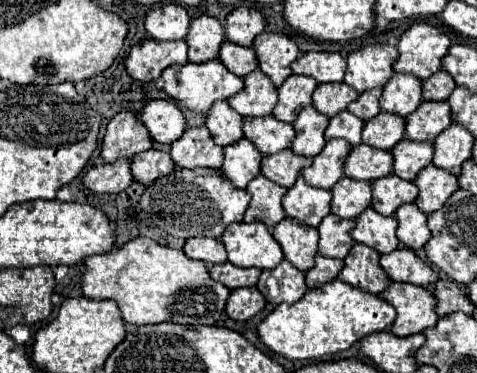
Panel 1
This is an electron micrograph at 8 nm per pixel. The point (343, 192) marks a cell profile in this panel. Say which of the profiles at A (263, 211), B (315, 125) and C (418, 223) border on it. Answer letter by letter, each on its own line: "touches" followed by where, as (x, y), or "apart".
A: apart
B: apart
C: apart

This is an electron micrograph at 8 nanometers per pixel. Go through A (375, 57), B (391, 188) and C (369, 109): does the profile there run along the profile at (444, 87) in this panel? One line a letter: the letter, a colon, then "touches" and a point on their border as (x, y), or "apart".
A: apart
B: apart
C: apart

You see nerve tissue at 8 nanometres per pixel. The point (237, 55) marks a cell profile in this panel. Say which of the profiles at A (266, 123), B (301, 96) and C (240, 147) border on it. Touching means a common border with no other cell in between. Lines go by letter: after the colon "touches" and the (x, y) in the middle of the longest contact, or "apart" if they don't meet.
A: apart
B: apart
C: apart

